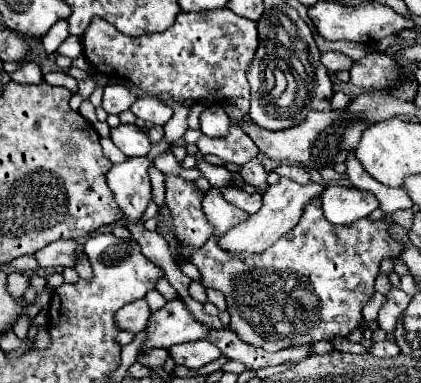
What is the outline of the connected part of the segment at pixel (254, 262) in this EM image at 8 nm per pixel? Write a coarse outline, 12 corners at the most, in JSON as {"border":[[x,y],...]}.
{"border":[[218,189],[190,263],[242,341],[280,351],[362,325],[384,221],[336,227],[320,199],[256,255],[216,239],[250,213]]}

